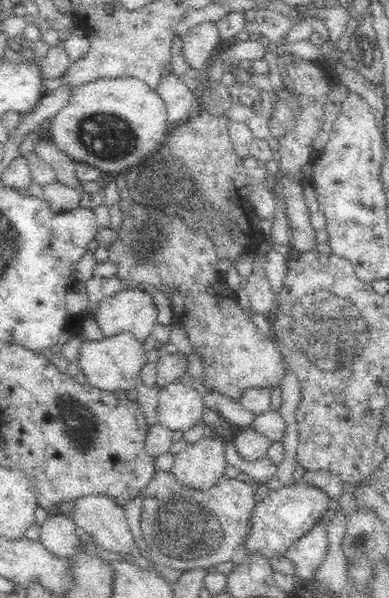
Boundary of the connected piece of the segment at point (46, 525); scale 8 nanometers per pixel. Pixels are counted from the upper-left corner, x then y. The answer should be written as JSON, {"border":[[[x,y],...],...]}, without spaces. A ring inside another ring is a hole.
{"border":[[[47,514],[44,522],[39,525],[39,543],[44,550],[58,558],[65,559],[73,553],[76,536],[74,522],[69,516]]]}

